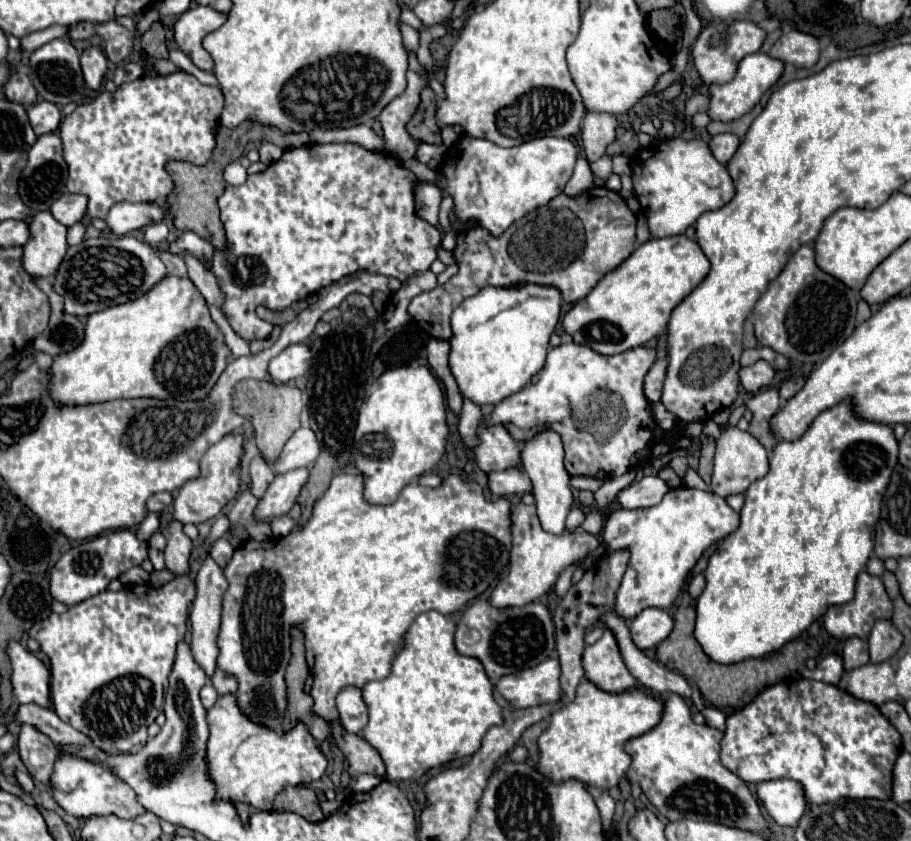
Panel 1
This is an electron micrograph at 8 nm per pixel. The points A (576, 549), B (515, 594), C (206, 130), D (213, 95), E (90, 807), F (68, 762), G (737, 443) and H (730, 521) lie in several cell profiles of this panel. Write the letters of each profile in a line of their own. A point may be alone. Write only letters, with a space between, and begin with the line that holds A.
A B
C D
E F
G
H

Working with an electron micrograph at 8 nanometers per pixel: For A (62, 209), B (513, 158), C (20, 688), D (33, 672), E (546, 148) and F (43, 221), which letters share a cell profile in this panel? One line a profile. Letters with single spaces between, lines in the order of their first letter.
A
B E
C D
F

